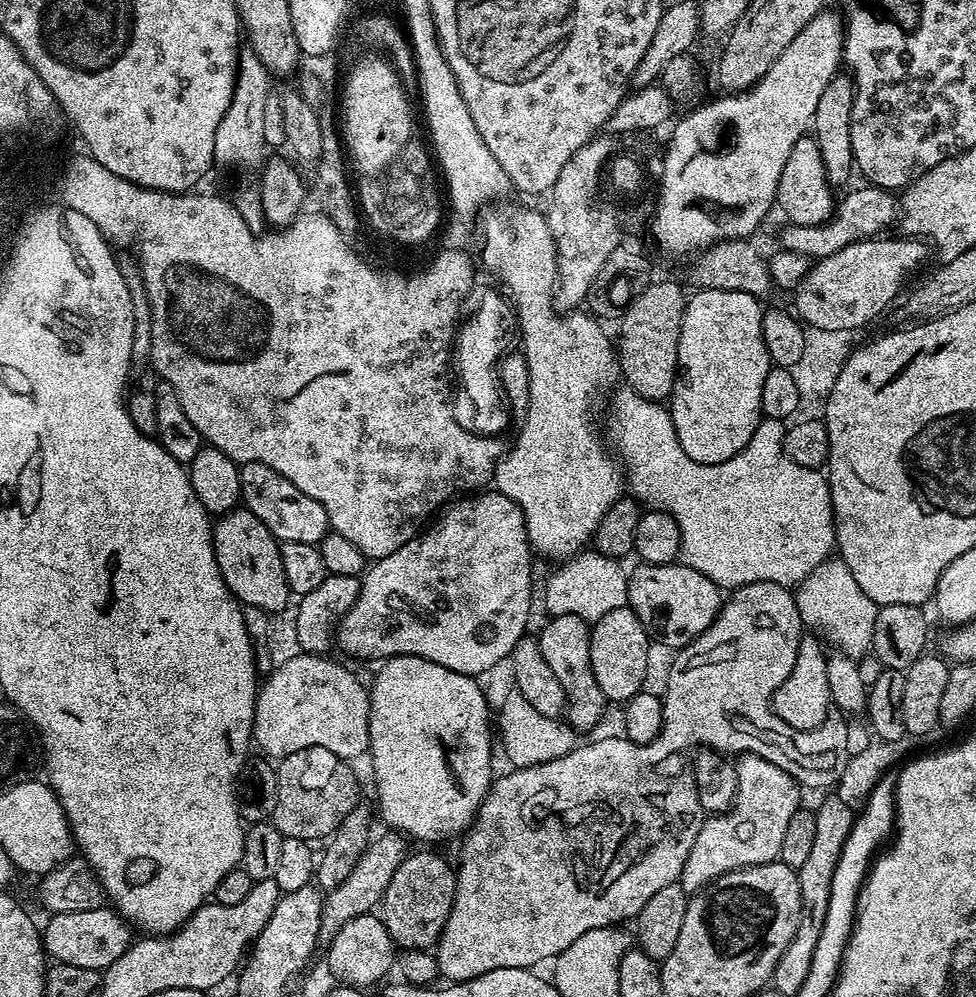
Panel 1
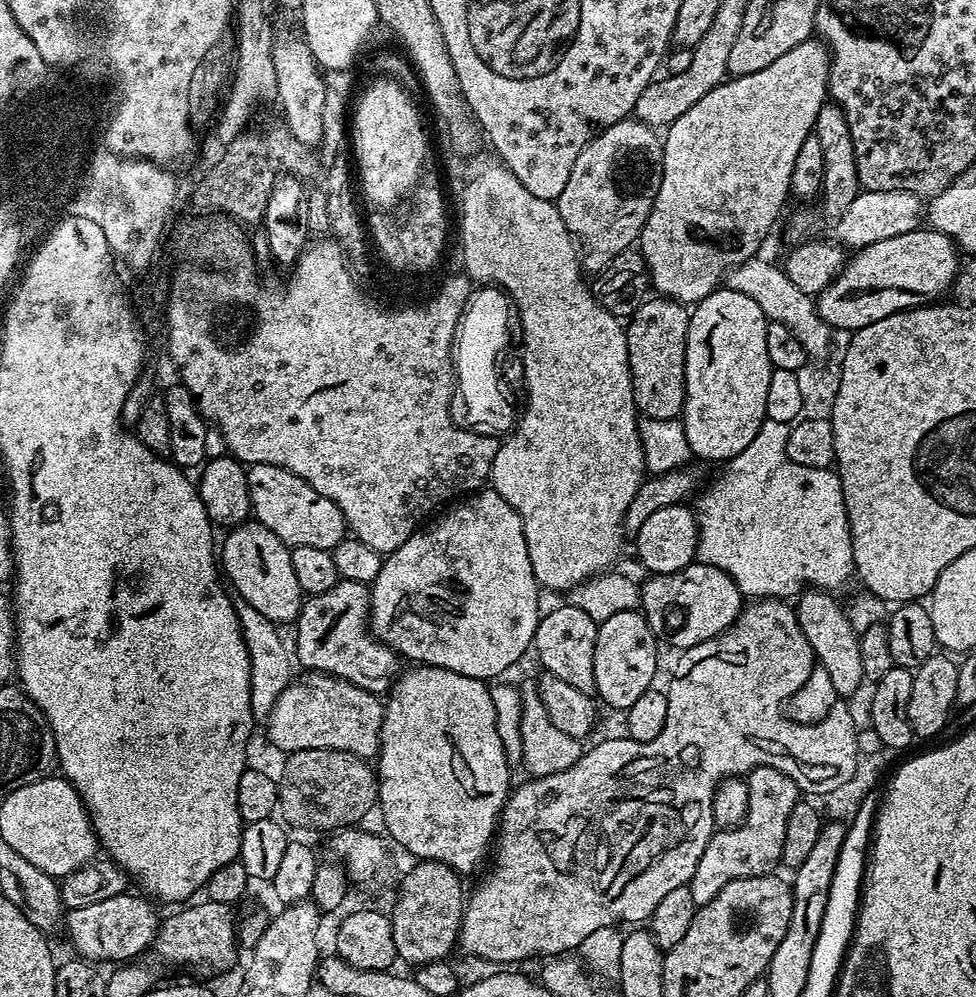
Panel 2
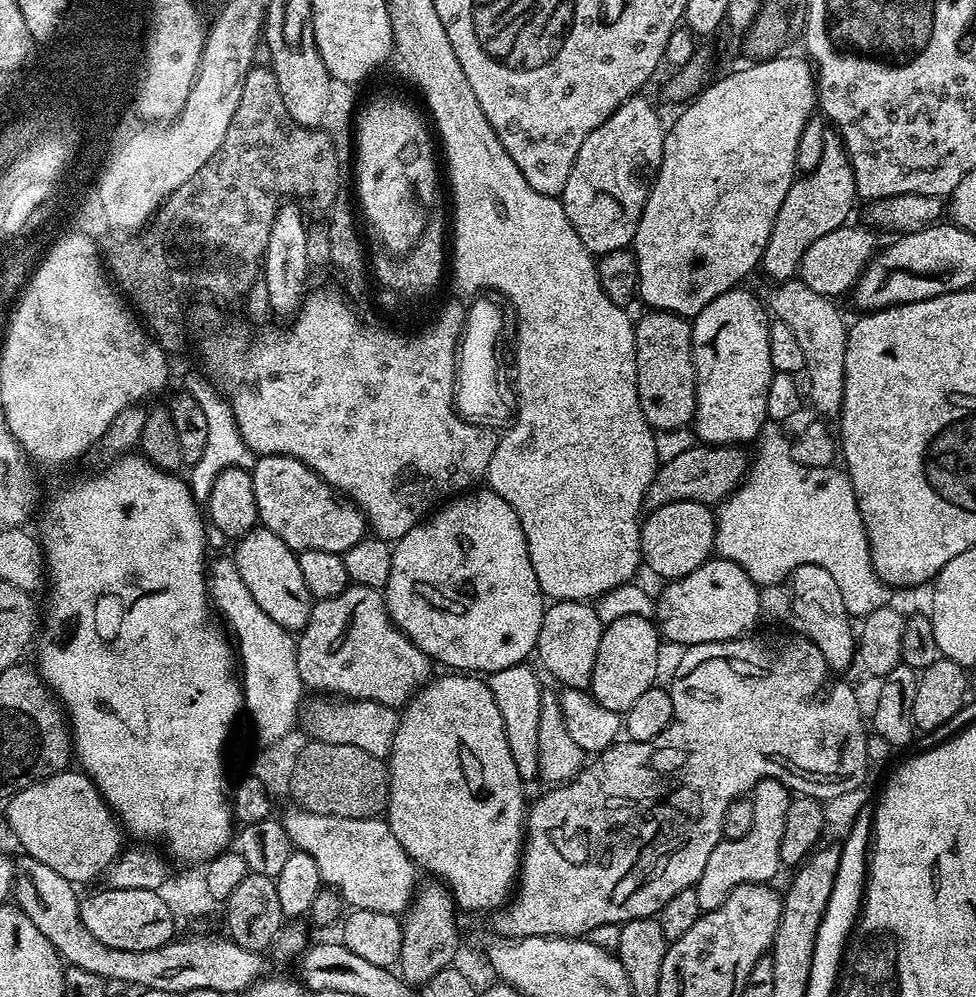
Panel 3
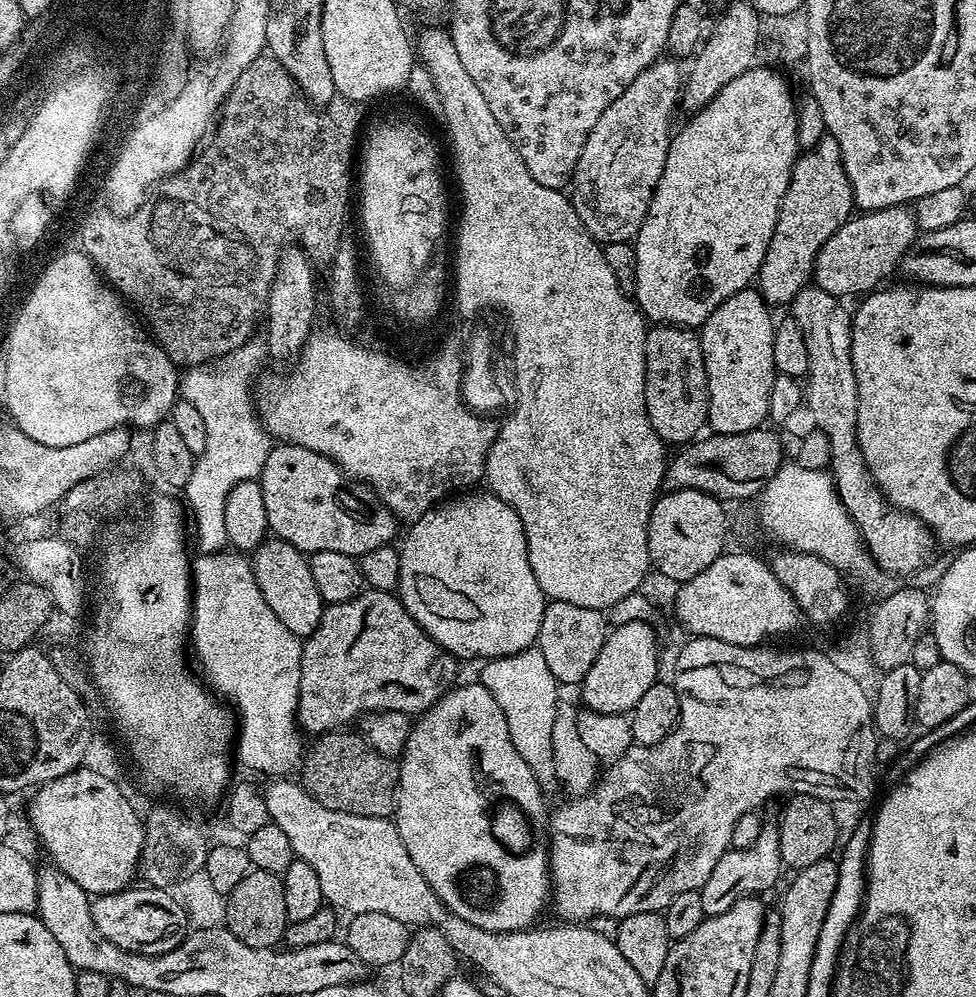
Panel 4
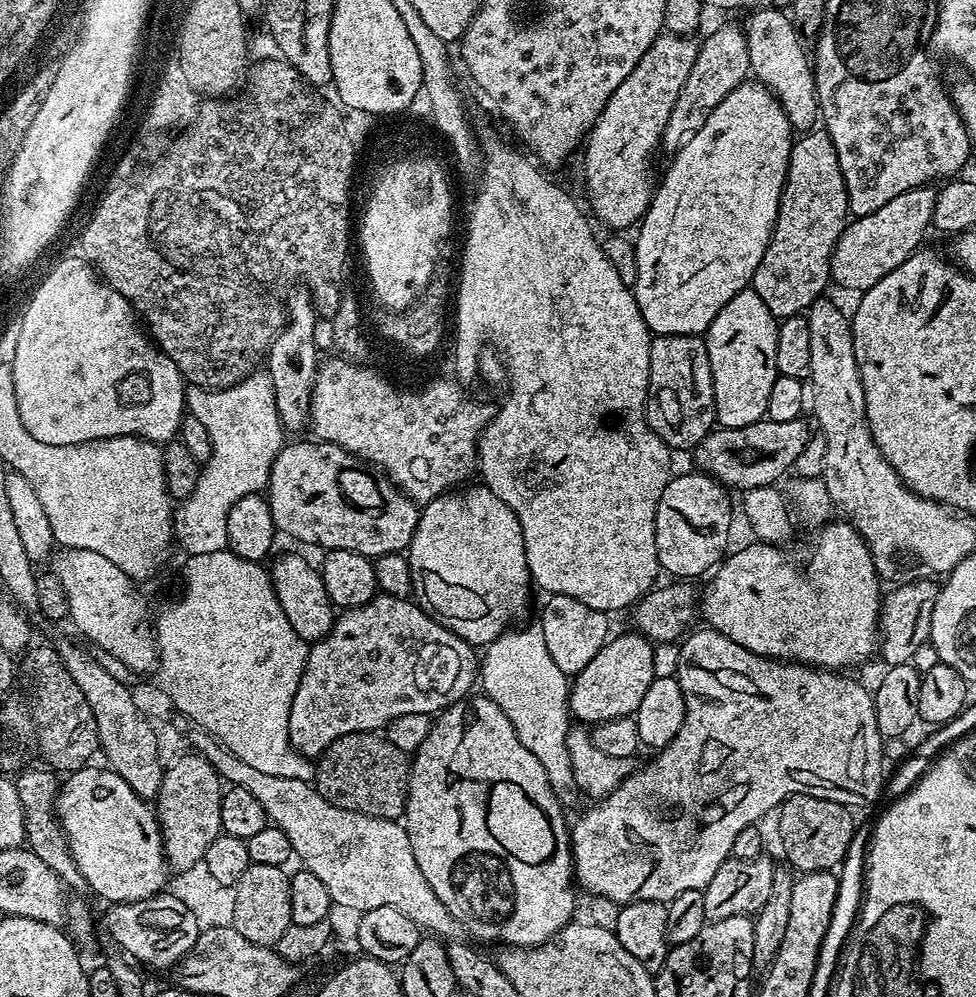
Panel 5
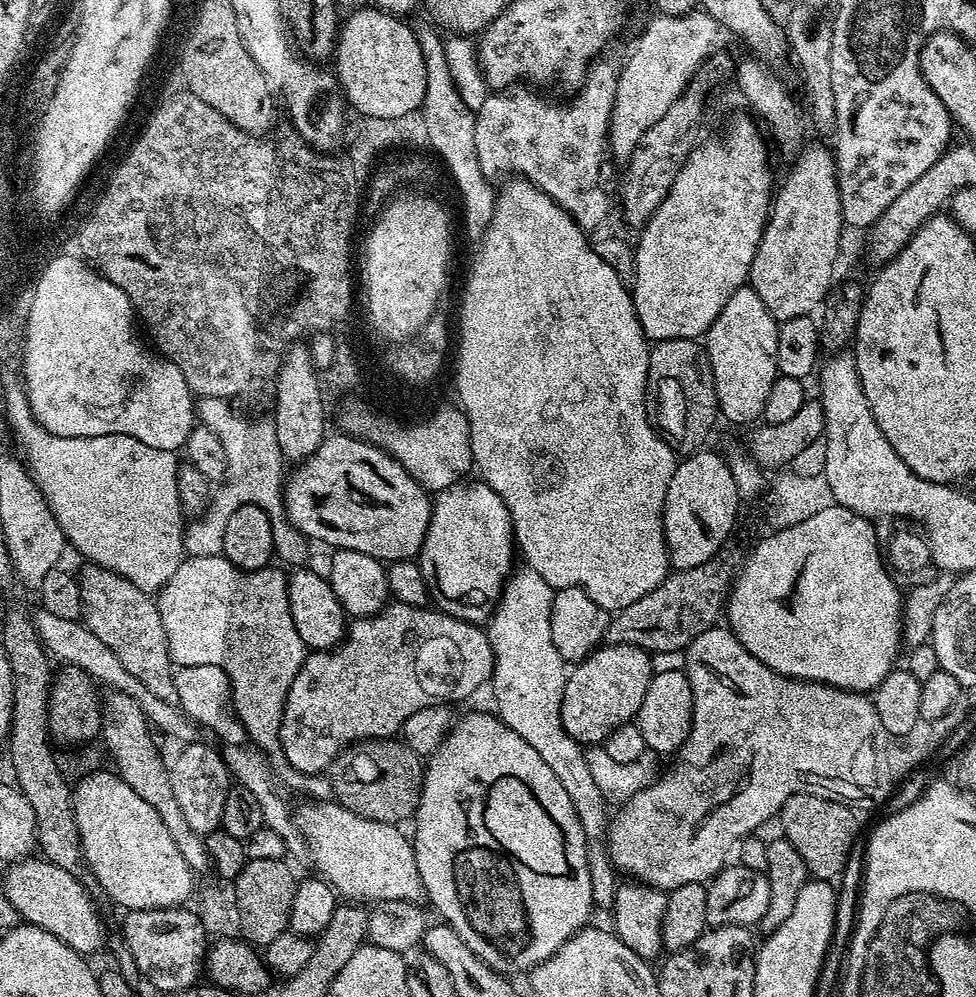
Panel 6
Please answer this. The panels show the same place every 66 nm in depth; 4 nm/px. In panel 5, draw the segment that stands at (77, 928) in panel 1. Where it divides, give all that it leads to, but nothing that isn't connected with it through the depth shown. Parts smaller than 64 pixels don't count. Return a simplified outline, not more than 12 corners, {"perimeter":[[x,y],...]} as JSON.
{"perimeter":[[171,894],[114,904],[111,943],[175,968],[202,931]]}

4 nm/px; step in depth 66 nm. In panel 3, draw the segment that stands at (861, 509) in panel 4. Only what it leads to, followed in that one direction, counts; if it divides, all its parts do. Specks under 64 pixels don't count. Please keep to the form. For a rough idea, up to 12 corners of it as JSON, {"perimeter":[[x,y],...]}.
{"perimeter":[[798,278],[766,308],[804,351],[812,404],[835,417],[844,401],[849,325],[835,299]]}

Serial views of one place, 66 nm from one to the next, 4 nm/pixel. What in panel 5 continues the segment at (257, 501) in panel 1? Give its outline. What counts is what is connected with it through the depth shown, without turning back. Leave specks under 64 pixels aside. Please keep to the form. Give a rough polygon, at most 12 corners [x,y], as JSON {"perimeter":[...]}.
{"perimeter":[[285,443],[277,533],[369,558],[408,549],[418,505],[342,446]]}

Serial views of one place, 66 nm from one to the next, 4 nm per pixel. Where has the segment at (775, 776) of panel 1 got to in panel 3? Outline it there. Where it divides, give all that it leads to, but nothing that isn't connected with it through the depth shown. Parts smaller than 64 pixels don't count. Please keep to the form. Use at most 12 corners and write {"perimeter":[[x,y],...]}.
{"perimeter":[[777,780],[750,793],[754,826],[710,850],[695,890],[701,913],[738,886],[781,871],[793,798]]}

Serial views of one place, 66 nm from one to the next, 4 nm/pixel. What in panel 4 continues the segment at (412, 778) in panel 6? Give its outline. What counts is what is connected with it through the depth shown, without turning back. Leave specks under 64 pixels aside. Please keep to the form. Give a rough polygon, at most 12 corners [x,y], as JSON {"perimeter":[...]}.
{"perimeter":[[352,730],[302,756],[330,810],[391,817],[400,765]]}

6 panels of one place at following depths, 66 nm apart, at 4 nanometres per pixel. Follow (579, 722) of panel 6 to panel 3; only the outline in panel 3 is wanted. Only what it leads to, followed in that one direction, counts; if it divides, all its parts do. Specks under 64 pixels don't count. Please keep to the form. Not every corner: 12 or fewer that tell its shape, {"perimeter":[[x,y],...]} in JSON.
{"perimeter":[[647,616],[604,625],[590,691],[628,712],[657,683],[662,637]]}

